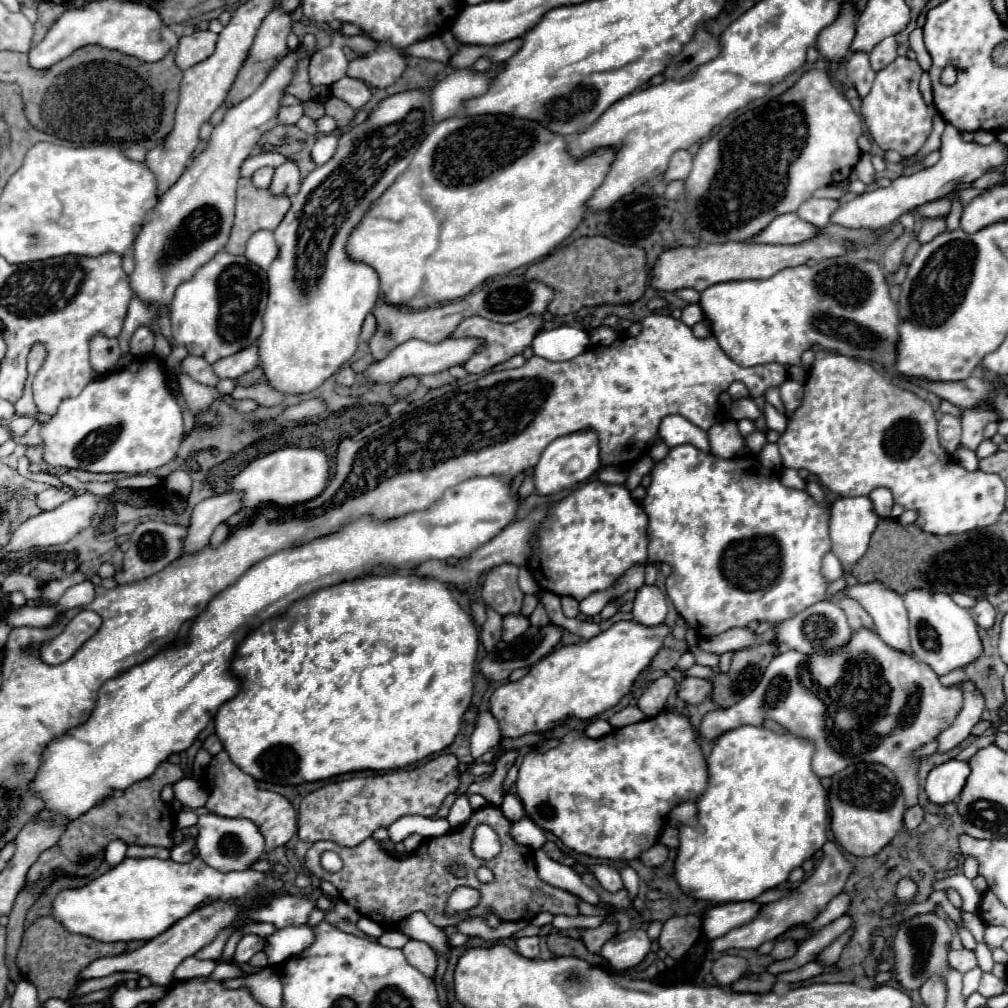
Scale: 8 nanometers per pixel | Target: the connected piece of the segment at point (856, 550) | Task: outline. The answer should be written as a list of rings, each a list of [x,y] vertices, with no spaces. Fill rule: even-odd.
[[[840,497],[832,503],[830,539],[832,553],[840,559],[844,573],[866,553],[878,515],[870,497]]]

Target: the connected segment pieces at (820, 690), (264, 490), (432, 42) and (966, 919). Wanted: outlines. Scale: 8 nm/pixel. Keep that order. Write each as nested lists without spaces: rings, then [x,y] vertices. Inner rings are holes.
[[[862,627],[860,631],[852,631],[852,639],[844,647],[836,647],[836,651],[826,651],[826,653],[820,653],[820,655],[816,655],[816,653],[804,655],[800,651],[784,651],[784,653],[774,655],[772,663],[766,667],[766,671],[764,671],[760,683],[756,685],[756,689],[748,697],[744,697],[742,701],[738,701],[736,705],[732,705],[728,709],[716,709],[716,711],[706,713],[704,719],[702,719],[702,723],[700,723],[700,727],[698,727],[698,731],[700,731],[700,735],[704,739],[714,741],[718,735],[722,735],[722,733],[726,733],[730,729],[736,729],[740,725],[762,725],[762,719],[766,719],[766,717],[774,719],[784,729],[788,729],[790,733],[816,743],[816,753],[814,753],[814,759],[812,759],[812,769],[814,769],[814,773],[818,777],[832,777],[834,773],[842,771],[844,767],[848,767],[852,763],[880,763],[880,765],[888,767],[896,775],[896,779],[898,779],[898,783],[900,783],[900,787],[904,791],[904,797],[906,797],[906,807],[912,807],[912,805],[918,803],[918,765],[920,765],[920,759],[914,757],[914,751],[920,749],[922,745],[934,741],[936,735],[940,731],[944,731],[944,727],[948,727],[948,723],[952,723],[952,719],[956,719],[956,715],[960,713],[960,707],[962,707],[962,691],[960,691],[960,687],[956,687],[956,685],[944,687],[940,683],[938,675],[924,661],[918,661],[914,655],[904,655],[902,651],[892,651],[892,647],[888,647],[876,635],[876,631],[872,631],[868,627]]]
[[[286,447],[286,449],[274,451],[270,455],[264,455],[256,461],[252,461],[242,473],[238,473],[234,477],[234,481],[230,483],[230,489],[244,491],[242,505],[246,509],[244,513],[246,513],[246,521],[248,521],[248,519],[252,519],[256,509],[262,507],[264,503],[276,503],[278,507],[290,507],[290,505],[314,499],[316,495],[320,495],[320,491],[324,491],[324,487],[328,483],[328,469],[330,469],[328,459],[322,449]]]
[[[430,37],[426,41],[420,41],[420,43],[414,43],[408,51],[408,55],[412,57],[424,57],[424,59],[432,59],[432,61],[440,61],[444,65],[450,63],[450,51],[448,47],[444,45],[444,41],[440,37]]]
[[[960,909],[960,917],[962,917],[962,923],[964,927],[974,935],[976,941],[982,941],[982,933],[984,933],[984,923],[978,919],[976,913],[968,913],[964,909]]]

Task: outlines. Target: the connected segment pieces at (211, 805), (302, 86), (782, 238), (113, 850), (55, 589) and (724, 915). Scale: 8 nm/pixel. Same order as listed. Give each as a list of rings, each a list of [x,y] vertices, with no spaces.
[[[220,751],[218,755],[212,757],[210,765],[204,771],[202,783],[208,789],[208,801],[204,807],[210,813],[216,813],[220,817],[244,817],[244,819],[250,819],[252,823],[256,823],[256,827],[260,827],[260,833],[264,835],[266,853],[286,845],[294,837],[296,811],[294,811],[292,803],[286,797],[282,797],[280,793],[260,789],[254,777],[246,775],[240,767],[236,767],[230,761],[226,751]]]
[[[302,59],[300,61],[300,65],[298,65],[298,71],[296,71],[296,75],[294,75],[294,81],[292,81],[292,85],[288,87],[288,93],[290,95],[294,95],[296,99],[300,99],[300,101],[308,101],[312,95],[310,95],[310,89],[312,89],[312,85],[310,85],[310,81],[308,81],[308,59]]]
[[[784,213],[784,215],[778,215],[766,229],[762,229],[750,241],[772,243],[772,245],[792,245],[814,237],[816,231],[818,231],[816,227],[812,227],[810,223],[804,223],[796,213]]]
[[[120,839],[110,841],[108,847],[106,847],[106,861],[108,861],[108,865],[110,867],[118,865],[126,857],[126,849],[128,849],[128,845],[124,841],[120,841]]]
[[[74,571],[72,575],[68,575],[68,577],[64,577],[64,579],[50,581],[50,583],[46,583],[46,587],[44,587],[42,599],[46,599],[48,605],[54,605],[54,603],[58,603],[58,599],[64,595],[64,591],[66,591],[68,587],[72,587],[72,585],[84,581],[84,579],[86,579],[86,577],[84,577],[80,571]]]
[[[752,901],[726,903],[726,905],[712,907],[704,915],[704,923],[702,923],[704,933],[708,939],[716,939],[720,935],[726,935],[730,929],[752,921],[758,915],[758,909],[762,909],[762,905],[752,903]]]

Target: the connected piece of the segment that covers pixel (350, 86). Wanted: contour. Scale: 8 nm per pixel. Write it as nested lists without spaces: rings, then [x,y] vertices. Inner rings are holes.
[[[342,77],[332,85],[332,95],[346,101],[352,109],[360,109],[370,101],[370,87],[358,79]]]

